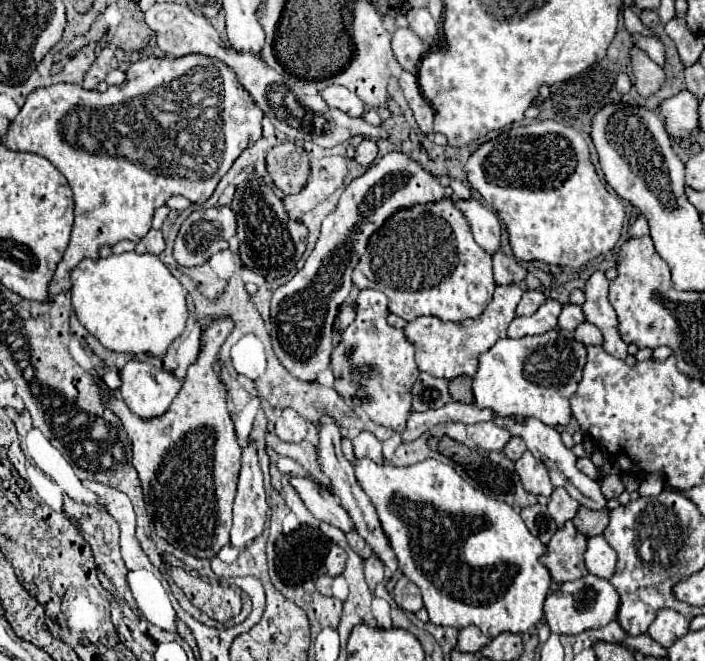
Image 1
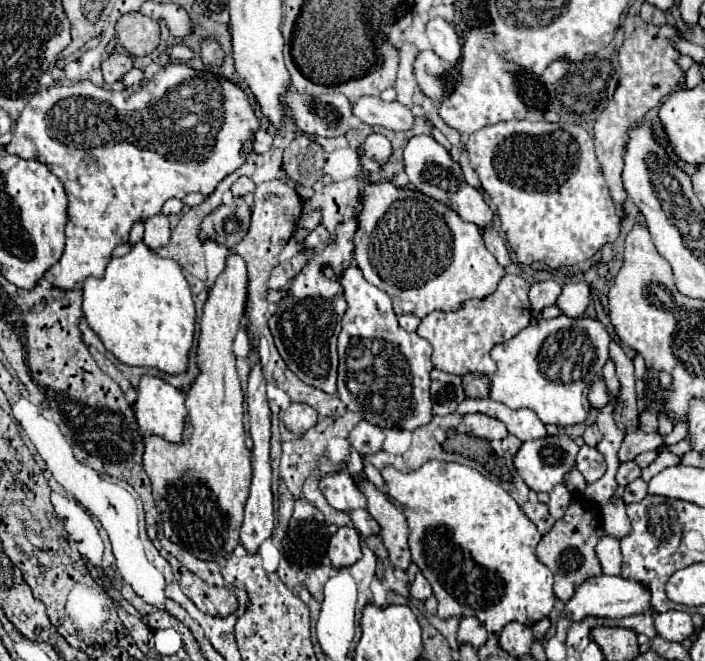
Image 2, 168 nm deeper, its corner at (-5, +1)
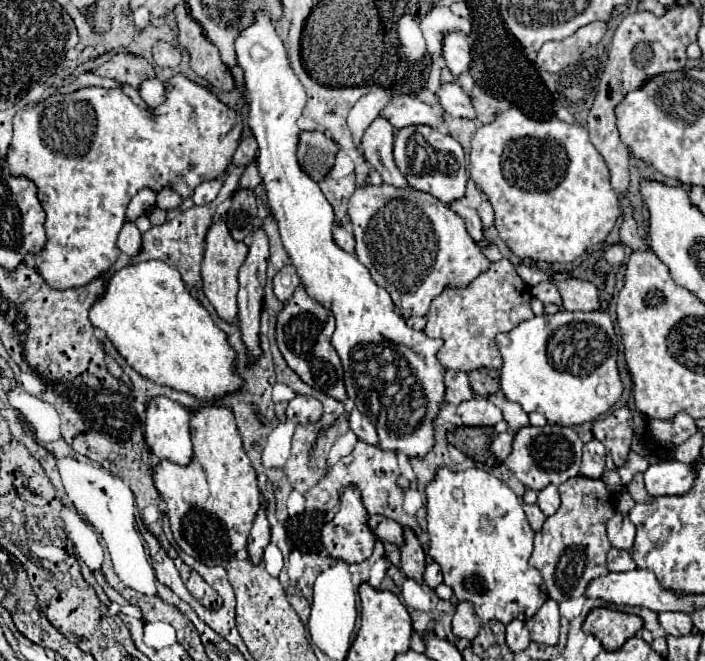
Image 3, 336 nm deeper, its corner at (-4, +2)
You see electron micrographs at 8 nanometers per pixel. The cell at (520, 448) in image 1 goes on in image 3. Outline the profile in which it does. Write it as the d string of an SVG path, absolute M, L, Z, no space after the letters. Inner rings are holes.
M500 433L500 435L496 435L496 439L492 441L490 449L492 449L492 453L496 455L496 459L504 461L504 459L510 455L510 451L512 451L512 435L510 435L510 433Z

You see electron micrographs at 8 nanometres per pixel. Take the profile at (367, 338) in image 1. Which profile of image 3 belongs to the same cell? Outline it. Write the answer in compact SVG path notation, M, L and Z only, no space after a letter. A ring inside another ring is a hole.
M260 11L256 15L256 23L240 33L236 39L236 55L238 65L244 69L246 91L250 97L250 119L248 125L258 141L258 171L264 179L264 189L268 197L268 205L272 215L280 227L280 237L284 249L296 267L296 273L310 297L314 297L324 309L330 309L336 319L336 329L332 335L332 345L342 359L344 365L344 383L348 397L354 405L374 423L380 439L380 447L396 453L404 453L410 459L424 457L434 447L434 419L444 403L444 367L440 365L436 353L442 347L440 339L426 337L424 331L410 329L394 311L392 299L388 291L378 287L370 277L370 271L356 259L354 253L342 251L332 237L334 211L320 191L318 183L310 179L298 165L296 149L300 129L296 125L302 109L306 105L306 91L302 83L296 79L286 49L276 33L276 27L270 23L268 15Z

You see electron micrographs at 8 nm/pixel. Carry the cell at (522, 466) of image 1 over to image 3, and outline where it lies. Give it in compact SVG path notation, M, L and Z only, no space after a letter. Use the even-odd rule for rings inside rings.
M528 425L528 427L522 427L516 431L514 443L512 443L512 453L506 457L504 465L526 487L540 491L550 483L560 485L580 473L582 445L584 445L582 439L578 437L578 433L572 427L562 427L562 425L532 427L532 425Z

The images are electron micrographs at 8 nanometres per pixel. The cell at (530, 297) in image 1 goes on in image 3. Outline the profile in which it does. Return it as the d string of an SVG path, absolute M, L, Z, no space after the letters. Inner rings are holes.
M542 281L536 287L532 287L532 293L542 301L542 303L554 303L558 307L562 307L562 297L560 291L556 287L554 281Z

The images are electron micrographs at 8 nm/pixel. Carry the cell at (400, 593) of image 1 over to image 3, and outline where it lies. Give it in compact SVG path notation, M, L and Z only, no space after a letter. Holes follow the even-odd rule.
M430 563L426 567L426 571L424 571L424 583L430 589L436 589L442 583L442 571L440 571L440 565L438 563Z

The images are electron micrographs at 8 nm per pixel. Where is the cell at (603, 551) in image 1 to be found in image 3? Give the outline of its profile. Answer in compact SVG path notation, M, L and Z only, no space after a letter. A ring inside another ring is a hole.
M614 547L610 549L610 553L608 553L608 569L610 571L630 571L634 567L636 567L636 563L628 551L614 549Z

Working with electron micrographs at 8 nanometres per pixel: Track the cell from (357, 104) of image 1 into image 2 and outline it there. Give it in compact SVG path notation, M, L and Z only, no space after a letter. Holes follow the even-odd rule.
M361 96L353 102L353 114L369 126L385 126L401 132L413 126L413 112L399 102L383 102L379 96Z

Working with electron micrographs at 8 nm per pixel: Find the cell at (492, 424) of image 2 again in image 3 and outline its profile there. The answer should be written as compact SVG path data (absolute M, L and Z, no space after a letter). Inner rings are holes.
M474 397L474 399L462 401L458 405L458 415L462 417L462 423L470 427L496 425L498 421L502 421L502 411L486 397L478 397L478 399Z

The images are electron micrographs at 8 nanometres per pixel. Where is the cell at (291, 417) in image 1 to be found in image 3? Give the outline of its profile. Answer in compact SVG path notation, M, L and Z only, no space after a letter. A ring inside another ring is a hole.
M296 395L286 409L286 417L294 423L312 423L322 417L322 403L308 395Z

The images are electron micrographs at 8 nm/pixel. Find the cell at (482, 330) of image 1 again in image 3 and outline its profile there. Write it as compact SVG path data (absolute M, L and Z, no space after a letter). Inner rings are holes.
M500 259L498 263L492 263L484 273L480 273L468 287L446 287L430 305L424 333L428 337L444 339L444 345L438 351L438 359L446 369L500 369L502 357L496 345L496 335L512 331L518 323L530 319L532 315L530 287L520 279L508 259Z

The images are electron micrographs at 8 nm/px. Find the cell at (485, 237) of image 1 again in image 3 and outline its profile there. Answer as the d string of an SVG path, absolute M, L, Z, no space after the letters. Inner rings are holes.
M410 125L402 127L394 137L394 161L400 173L406 177L410 187L420 189L438 197L442 203L450 205L452 201L464 197L466 191L466 159L462 145L450 137L440 133L430 125Z

